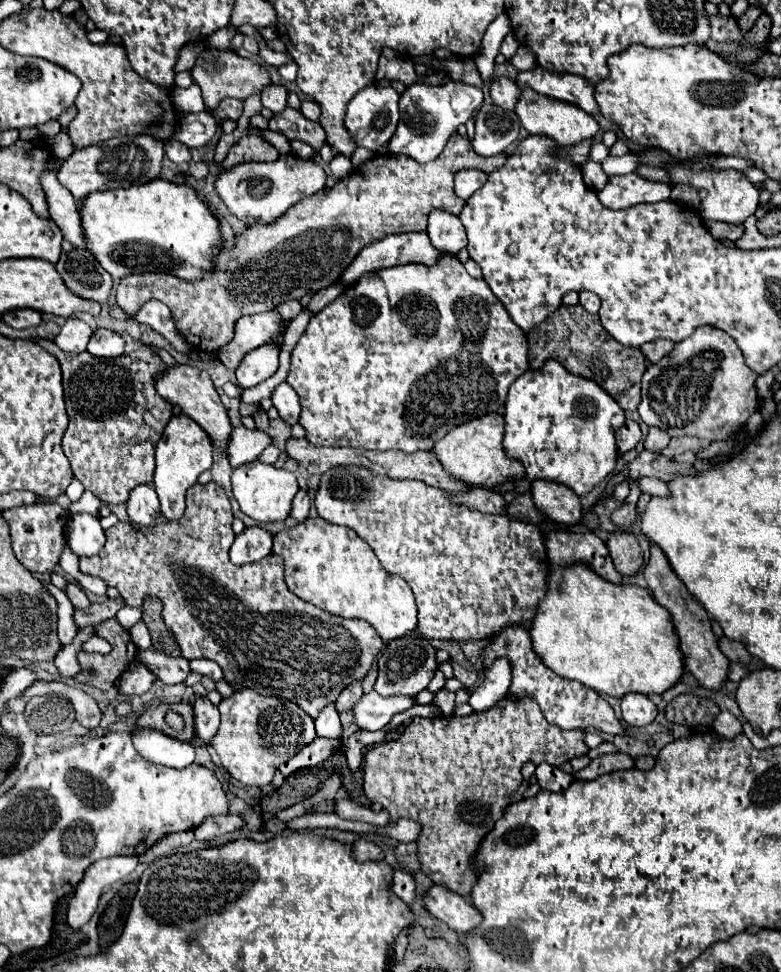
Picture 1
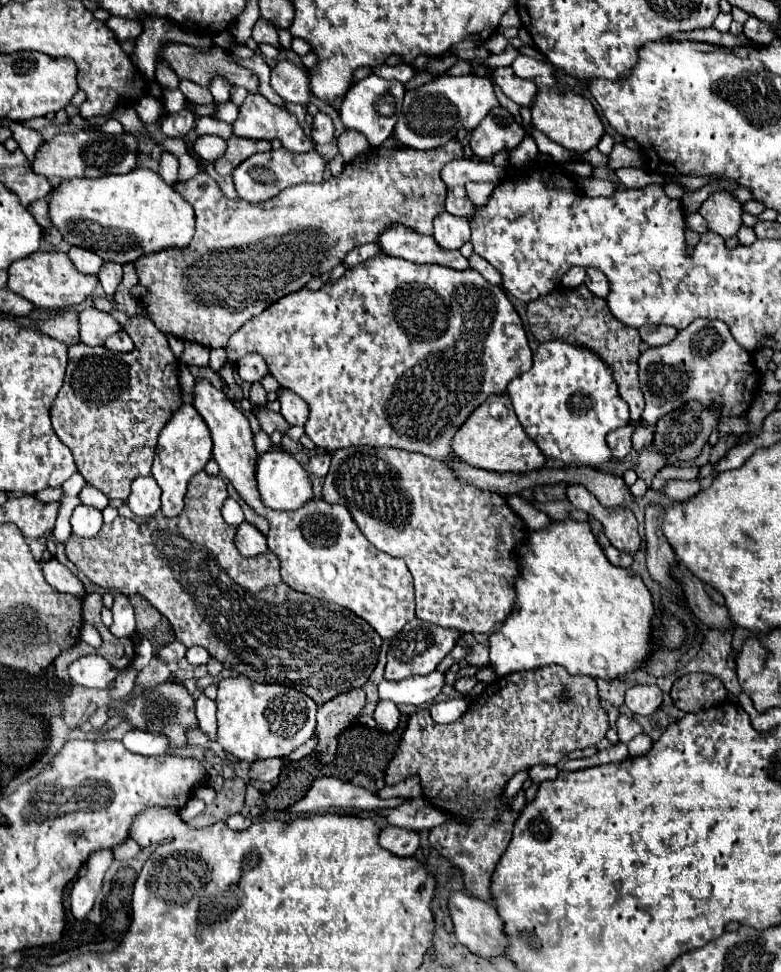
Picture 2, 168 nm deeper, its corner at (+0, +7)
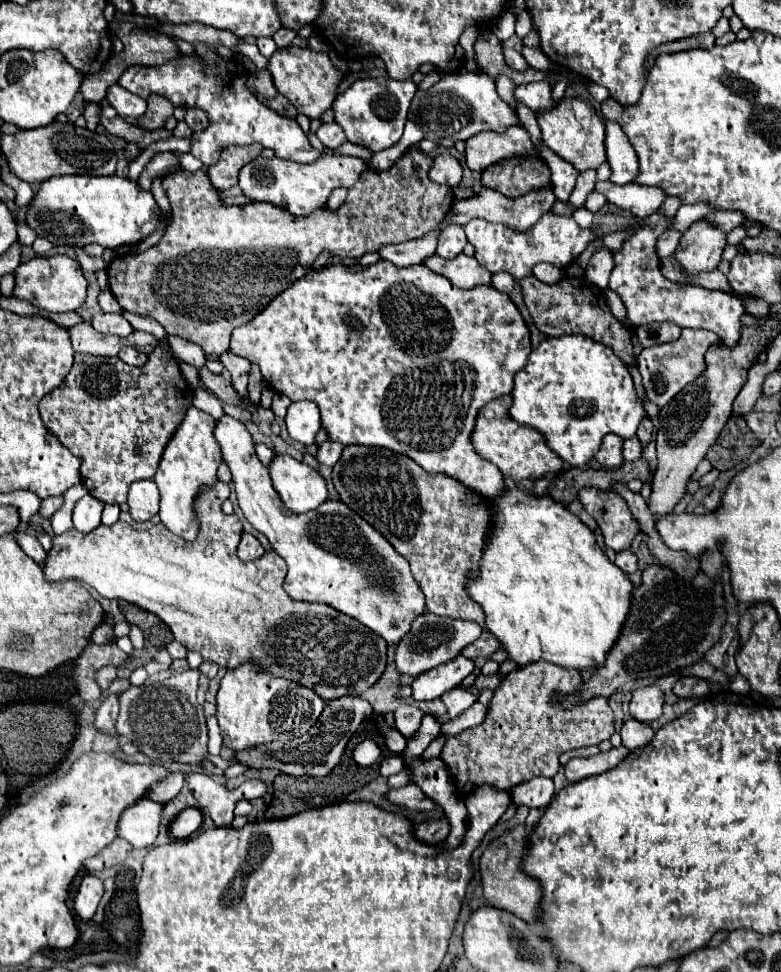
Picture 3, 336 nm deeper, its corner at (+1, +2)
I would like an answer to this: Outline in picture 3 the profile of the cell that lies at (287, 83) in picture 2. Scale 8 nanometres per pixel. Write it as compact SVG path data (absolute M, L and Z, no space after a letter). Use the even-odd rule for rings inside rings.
M306 47L278 49L268 61L268 69L272 73L274 87L278 89L278 93L284 95L296 107L298 113L304 113L310 119L320 117L328 107L332 107L332 103L336 99L338 83L344 77L340 71L336 71L332 67L326 53L314 53ZM338 73L340 73L340 77L338 77Z

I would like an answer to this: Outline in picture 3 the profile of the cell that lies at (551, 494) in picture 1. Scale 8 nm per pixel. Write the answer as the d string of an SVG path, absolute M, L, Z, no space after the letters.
M584 487L578 493L578 501L596 519L598 527L602 529L606 547L614 549L616 553L630 549L640 529L628 505L616 493Z

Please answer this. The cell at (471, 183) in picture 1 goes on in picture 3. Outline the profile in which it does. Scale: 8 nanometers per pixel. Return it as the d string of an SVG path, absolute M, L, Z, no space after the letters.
M438 155L432 163L432 173L430 173L434 183L444 183L448 187L456 187L462 179L462 167L456 157L452 155Z

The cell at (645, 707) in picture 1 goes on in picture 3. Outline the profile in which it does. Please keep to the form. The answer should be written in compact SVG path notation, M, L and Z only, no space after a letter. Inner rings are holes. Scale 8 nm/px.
M650 685L650 687L642 687L642 689L636 689L632 693L632 701L630 701L630 713L634 719L638 721L644 721L644 723L650 723L650 721L656 721L660 719L662 715L662 705L664 705L664 693ZM644 715L652 715L652 717L644 717Z

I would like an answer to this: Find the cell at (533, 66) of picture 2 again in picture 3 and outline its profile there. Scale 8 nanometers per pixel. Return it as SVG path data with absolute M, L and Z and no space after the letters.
M506 49L504 51L504 57L506 57L506 65L510 67L510 69L514 69L514 71L518 71L518 73L524 73L530 65L526 63L526 59L518 53L518 51L514 51L514 49Z

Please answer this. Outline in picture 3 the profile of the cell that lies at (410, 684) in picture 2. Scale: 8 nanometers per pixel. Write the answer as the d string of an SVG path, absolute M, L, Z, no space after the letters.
M456 657L452 663L444 663L440 667L434 667L432 671L426 671L424 675L418 675L410 687L412 687L412 699L414 701L434 701L440 699L450 689L458 687L466 675L474 671L474 661Z

